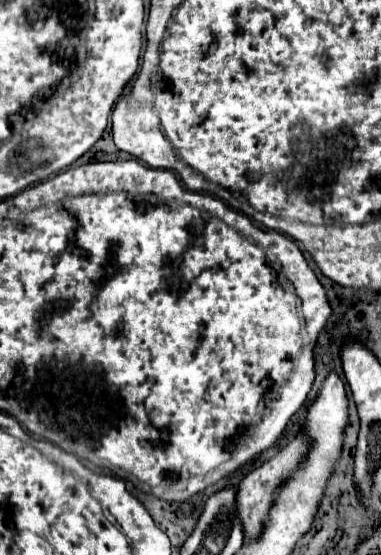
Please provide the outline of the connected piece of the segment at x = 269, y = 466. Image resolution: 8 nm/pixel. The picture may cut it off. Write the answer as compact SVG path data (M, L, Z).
M296 436L286 448L282 448L272 460L264 462L262 466L254 468L242 482L240 482L240 488L238 488L238 514L244 522L244 536L248 538L258 538L260 534L260 526L268 514L268 508L272 506L274 498L276 498L276 490L278 486L290 476L290 472L298 466L300 462L300 456L308 452L308 440L302 436Z

